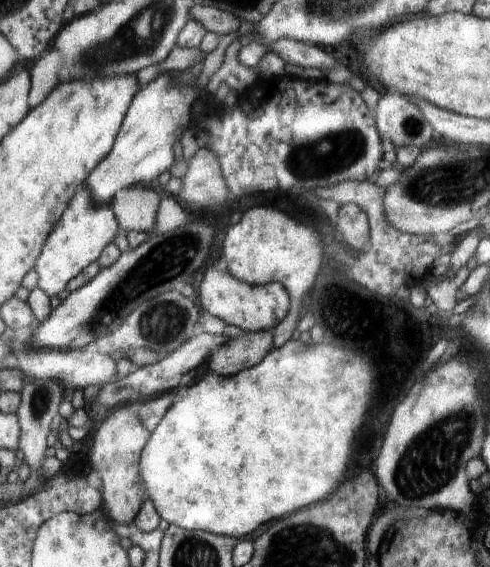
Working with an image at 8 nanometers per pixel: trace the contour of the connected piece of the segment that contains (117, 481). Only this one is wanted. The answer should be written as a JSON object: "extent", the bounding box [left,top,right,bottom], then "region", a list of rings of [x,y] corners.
{"extent":[90,405,162,533],"region":[[[128,405],[116,409],[112,415],[104,418],[96,431],[94,446],[90,453],[92,469],[100,474],[102,481],[102,509],[106,511],[106,515],[110,515],[110,519],[114,519],[114,523],[134,524],[142,533],[152,532],[162,521],[158,511],[154,509],[154,503],[148,498],[146,485],[142,483],[138,467],[141,452],[145,450],[149,438],[150,432],[140,423],[140,417],[136,415],[134,406]]]}

